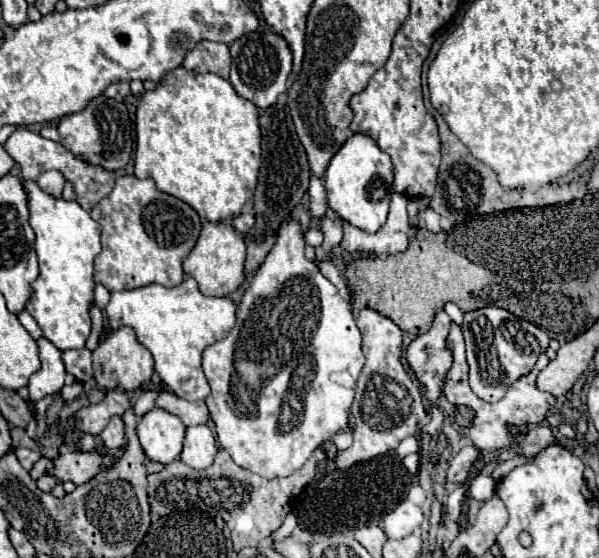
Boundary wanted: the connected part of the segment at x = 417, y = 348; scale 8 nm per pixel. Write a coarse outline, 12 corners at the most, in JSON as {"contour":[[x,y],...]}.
{"contour":[[444,310],[406,350],[428,400],[442,392],[452,366],[446,348],[450,318]]}

